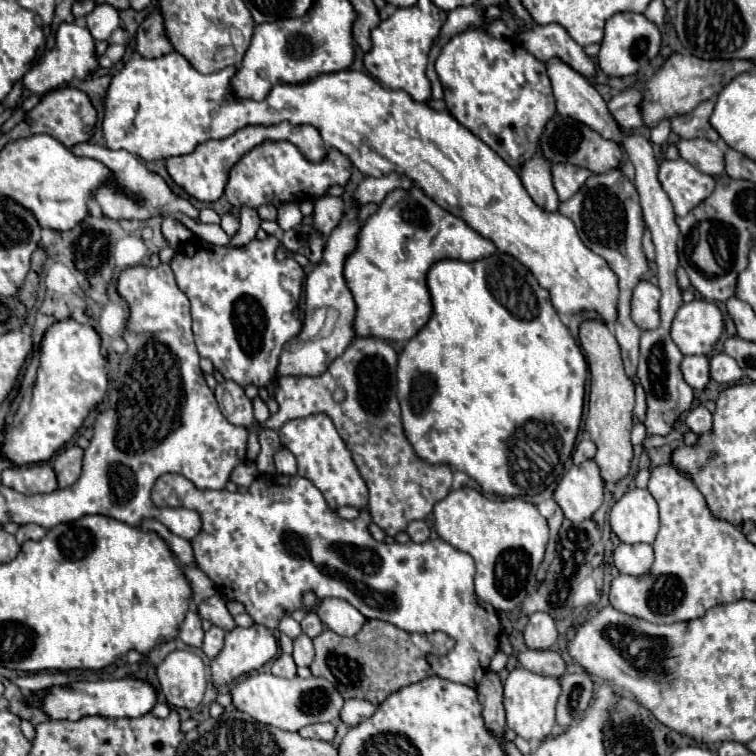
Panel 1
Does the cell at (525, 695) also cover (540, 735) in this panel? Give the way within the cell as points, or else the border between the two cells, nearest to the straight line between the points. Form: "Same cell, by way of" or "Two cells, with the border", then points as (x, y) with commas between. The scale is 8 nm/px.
Same cell, by way of (528, 715)

